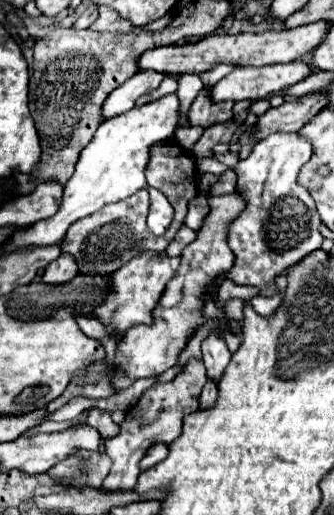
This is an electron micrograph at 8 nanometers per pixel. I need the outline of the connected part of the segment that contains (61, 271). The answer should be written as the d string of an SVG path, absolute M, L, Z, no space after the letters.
M61 255L59 259L47 265L41 281L47 285L63 285L69 283L75 275L77 275L75 259L71 259L71 255Z

